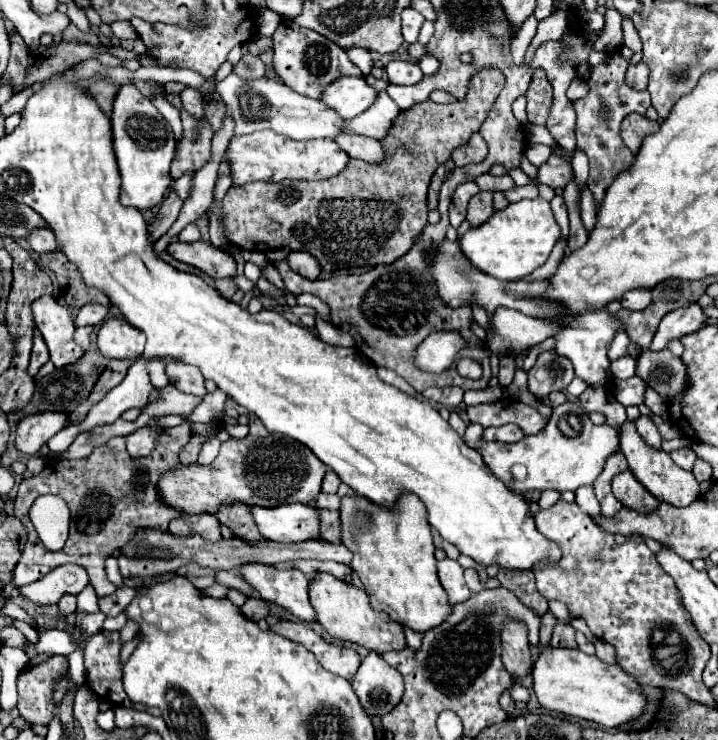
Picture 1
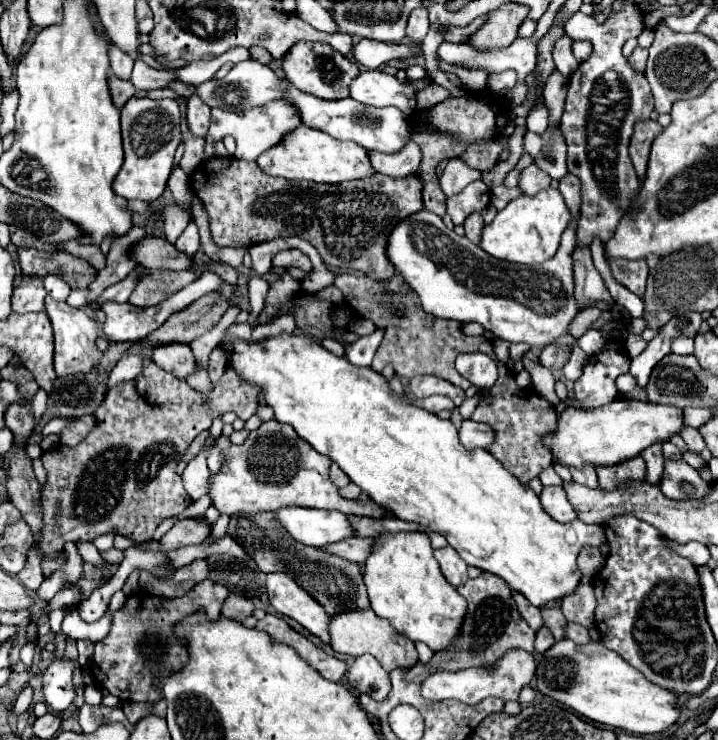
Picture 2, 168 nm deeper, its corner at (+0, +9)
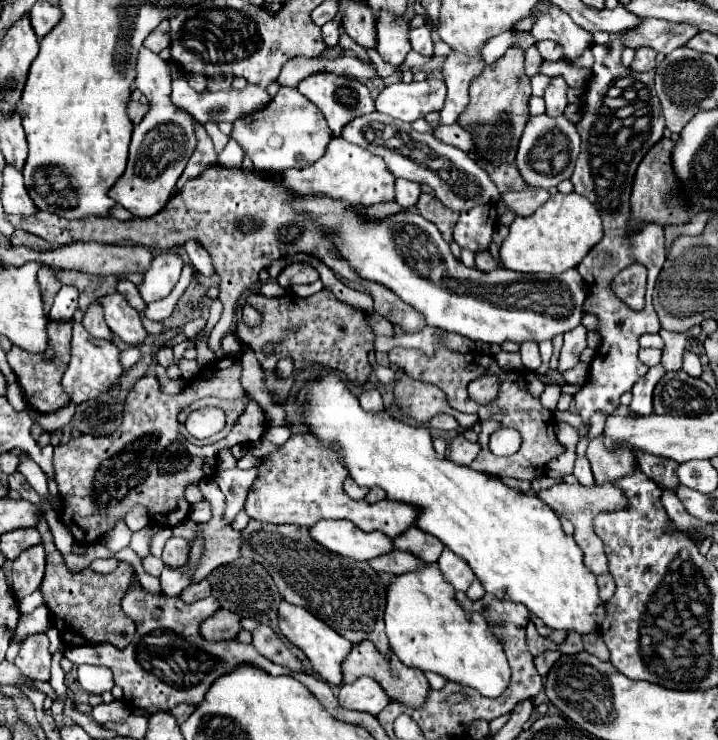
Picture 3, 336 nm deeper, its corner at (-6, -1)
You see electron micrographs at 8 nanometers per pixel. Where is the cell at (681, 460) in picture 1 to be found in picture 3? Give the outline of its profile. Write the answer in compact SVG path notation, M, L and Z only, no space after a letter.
M632 449L632 451L636 457L636 463L638 463L638 469L642 473L646 473L654 483L658 483L658 487L676 493L676 489L680 485L678 475L676 475L678 463L674 463L672 459L662 459L662 457L638 451L638 449Z

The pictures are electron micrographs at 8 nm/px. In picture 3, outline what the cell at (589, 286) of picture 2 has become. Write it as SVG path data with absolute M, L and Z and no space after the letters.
M578 325L576 329L564 333L564 347L560 351L558 371L572 369L578 363L578 357L584 349L586 349L586 329L584 329L584 325Z

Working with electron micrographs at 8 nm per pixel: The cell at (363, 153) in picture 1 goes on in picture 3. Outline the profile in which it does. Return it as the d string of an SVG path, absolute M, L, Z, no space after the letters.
M396 179L396 203L400 207L404 207L404 209L416 207L420 193L422 193L422 189L418 183L412 183L408 179Z

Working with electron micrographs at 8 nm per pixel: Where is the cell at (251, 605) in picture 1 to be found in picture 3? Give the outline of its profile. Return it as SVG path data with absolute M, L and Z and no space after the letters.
M220 609L212 617L202 621L200 625L200 635L206 641L228 641L234 639L236 633L240 631L240 615L234 615L232 611Z

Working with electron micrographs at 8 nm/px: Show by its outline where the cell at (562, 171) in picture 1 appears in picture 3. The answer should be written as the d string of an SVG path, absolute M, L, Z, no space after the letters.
M528 187L524 191L510 191L502 195L502 203L506 205L508 211L520 215L520 217L530 217L542 203L546 203L550 193L546 189L536 189Z

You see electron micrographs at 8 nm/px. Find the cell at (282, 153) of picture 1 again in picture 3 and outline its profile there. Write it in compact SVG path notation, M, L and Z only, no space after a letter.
M334 137L330 141L326 155L318 159L318 163L312 163L302 171L282 171L282 173L286 175L286 183L290 183L294 191L326 191L326 195L334 195L334 199L344 199L350 205L364 205L364 207L394 201L396 177L390 173L384 159L366 151L364 147L348 143L342 137Z

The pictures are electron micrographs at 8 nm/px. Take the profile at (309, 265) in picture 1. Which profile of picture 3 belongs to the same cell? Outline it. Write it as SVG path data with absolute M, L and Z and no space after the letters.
M292 263L288 267L282 269L282 273L278 275L278 283L282 287L292 287L296 283L314 283L318 281L318 271L314 267L310 267L308 263Z

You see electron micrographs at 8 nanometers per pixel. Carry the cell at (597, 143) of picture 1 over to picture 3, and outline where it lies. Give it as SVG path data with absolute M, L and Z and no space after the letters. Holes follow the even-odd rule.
M642 19L642 27L636 27L634 31L626 31L626 35L618 35L618 39L606 43L606 45L594 45L592 53L594 53L594 65L592 65L592 77L586 85L586 99L582 105L582 119L576 125L578 133L582 137L582 151L576 159L576 167L574 173L570 177L574 191L586 199L590 199L590 203L596 205L602 223L604 223L604 239L590 251L590 255L586 255L586 259L578 265L578 273L582 275L582 279L586 281L586 289L588 289L588 297L584 301L584 313L592 313L598 317L598 335L602 337L600 347L596 349L596 355L590 363L590 379L588 383L582 387L580 393L576 393L574 403L576 409L580 413L580 417L590 423L590 417L594 411L604 411L606 415L612 415L612 411L618 407L620 403L620 395L630 391L634 387L634 383L646 375L648 367L638 359L638 339L644 333L658 333L660 331L660 323L658 323L658 315L652 307L652 291L654 291L654 283L658 273L662 271L664 259L666 259L666 247L664 247L664 229L660 225L642 225L642 231L634 237L626 235L626 223L630 217L630 191L632 191L632 181L634 181L634 173L636 167L640 165L640 161L644 159L644 155L662 139L664 133L664 115L662 115L662 107L658 101L658 95L654 91L654 71L646 71L646 73L636 73L628 67L622 65L620 55L624 47L638 49L638 47L650 47L657 52L665 55L671 53L676 47L685 46L694 35L696 35L696 27L688 25L688 23L670 23L666 19ZM642 261L646 265L648 271L646 284L646 307L644 311L630 311L610 289L610 281L612 277L622 271L624 267L628 267L630 263Z

